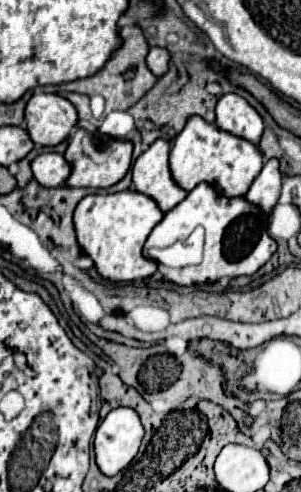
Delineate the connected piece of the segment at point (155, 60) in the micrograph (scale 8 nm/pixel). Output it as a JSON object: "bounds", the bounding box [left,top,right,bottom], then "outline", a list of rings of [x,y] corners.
{"bounds":[145,48,169,76],"outline":[[[149,48],[147,52],[147,58],[145,58],[149,70],[155,74],[155,76],[161,76],[167,72],[167,64],[169,64],[169,54],[165,48]]]}

